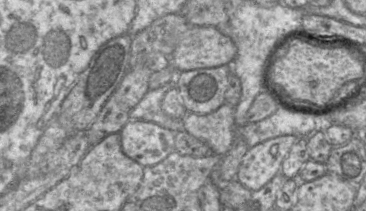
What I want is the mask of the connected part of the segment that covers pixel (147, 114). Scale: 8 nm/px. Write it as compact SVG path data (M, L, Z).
M176 77L159 88L147 91L138 104L130 110L129 119L153 122L173 132L183 130L181 119L166 115L161 108L165 93L173 87L176 87Z

